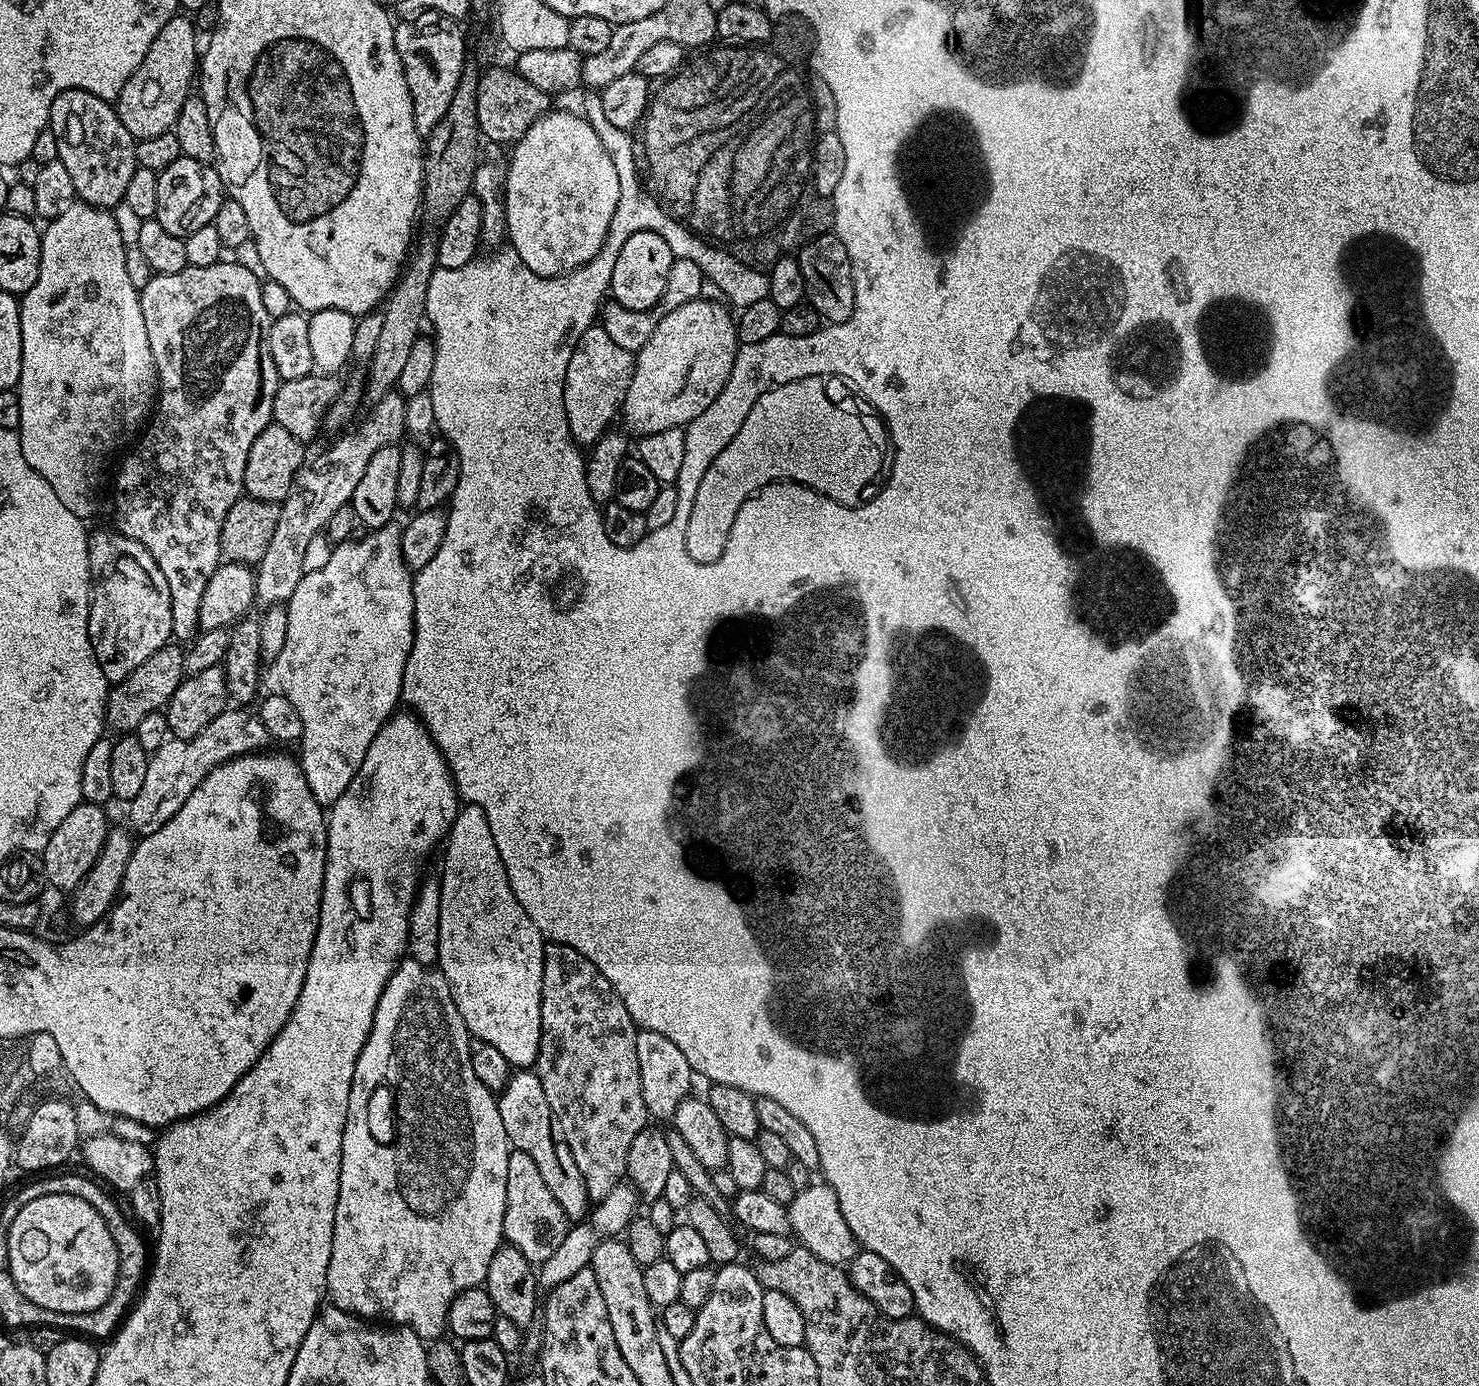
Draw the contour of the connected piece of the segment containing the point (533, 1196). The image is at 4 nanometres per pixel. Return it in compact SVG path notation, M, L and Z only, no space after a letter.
M509 1151L506 1162L506 1210L504 1211L504 1240L512 1244L522 1254L522 1258L529 1260L534 1266L542 1265L550 1254L561 1245L570 1227L568 1215L558 1206L554 1194L546 1187L546 1181L538 1171L538 1166L530 1159L530 1154Z

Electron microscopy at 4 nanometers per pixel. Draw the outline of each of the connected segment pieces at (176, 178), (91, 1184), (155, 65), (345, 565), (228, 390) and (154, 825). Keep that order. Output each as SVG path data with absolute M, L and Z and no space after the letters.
M180 155L158 174L158 210L154 218L162 222L162 227L170 234L189 236L194 234L194 230L202 230L202 226L212 222L225 198L224 183L212 164L194 162L194 158Z
M48 1174L43 1178L37 1179L35 1182L25 1183L23 1185L24 1196L32 1196L32 1192L40 1192L43 1196L46 1194L74 1194L78 1198L90 1202L90 1206L99 1208L102 1218L106 1222L106 1226L110 1226L110 1238L114 1238L114 1246L118 1248L118 1262L120 1263L120 1273L118 1274L116 1285L108 1301L98 1310L82 1312L82 1318L80 1320L76 1320L75 1318L73 1320L62 1320L63 1329L70 1330L72 1325L76 1324L76 1327L72 1329L73 1333L83 1334L88 1338L108 1335L108 1337L111 1337L121 1327L122 1321L127 1317L130 1309L133 1307L134 1301L137 1299L138 1293L141 1291L146 1279L146 1273L150 1267L149 1245L148 1248L144 1245L144 1240L140 1237L142 1235L141 1229L129 1219L125 1209L123 1207L120 1209L107 1196L109 1193L95 1179L89 1178L87 1175L84 1175L85 1177L56 1175L60 1174Z
M187 15L172 16L170 22L166 22L166 26L158 30L158 38L154 38L138 70L134 70L126 86L122 86L114 107L118 118L122 118L122 126L130 130L136 141L154 138L154 134L175 129L178 110L182 110L182 102L186 102L186 98L193 91L194 81L198 76L196 38L198 31Z
M399 523L384 524L380 528L365 531L363 533L365 536L361 540L353 538L344 541L343 544L335 545L331 549L333 552L325 558L324 564L318 565L313 572L312 569L305 571L302 582L298 582L298 587L294 589L294 594L290 594L286 605L288 617L284 620L284 645L276 656L276 680L280 683L279 691L286 698L290 698L294 710L298 710L298 715L302 718L302 734L298 741L299 771L310 786L310 794L314 794L316 803L321 806L331 806L334 802L338 802L338 798L342 798L346 786L354 782L366 758L366 750L370 750L370 742L374 742L374 734L378 734L378 730L393 716L401 703L402 674L406 670L406 658L410 658L414 640L414 590L412 589L414 572L406 566L402 558L400 530Z
M221 262L214 266L191 266L182 269L178 274L165 276L153 275L144 288L139 289L142 318L146 318L146 334L150 338L150 350L156 363L156 379L158 381L158 407L151 417L150 423L143 429L136 452L129 451L120 473L116 476L116 524L115 531L121 532L126 538L134 538L158 562L158 570L166 578L166 586L170 586L170 602L172 603L172 635L177 641L188 642L197 635L200 628L198 606L202 606L202 594L206 590L206 582L210 582L210 574L222 562L220 551L220 535L222 522L226 514L230 514L230 506L238 502L244 492L244 475L246 474L246 458L250 458L250 446L254 446L254 438L262 434L269 424L273 423L274 394L280 385L278 370L274 370L274 358L270 358L268 349L268 330L270 323L266 309L262 306L262 280L255 277L245 266L235 262Z
M229 706L218 714L194 739L169 737L166 743L151 753L145 782L138 794L128 802L127 825L133 835L148 837L160 830L182 808L187 798L201 785L202 778L220 764L234 757L259 751L269 743L270 737L257 713L240 706Z

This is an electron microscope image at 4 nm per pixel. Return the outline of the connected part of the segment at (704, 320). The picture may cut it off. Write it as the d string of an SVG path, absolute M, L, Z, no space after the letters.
M691 300L686 306L678 306L678 310L670 310L658 326L654 326L654 334L650 334L650 342L635 353L632 365L632 377L624 395L622 420L628 423L629 433L637 432L637 437L656 434L662 430L681 428L691 425L698 414L708 411L710 402L722 394L722 386L726 386L726 378L734 372L734 358L738 354L736 339L736 321L733 313L728 313L716 300Z

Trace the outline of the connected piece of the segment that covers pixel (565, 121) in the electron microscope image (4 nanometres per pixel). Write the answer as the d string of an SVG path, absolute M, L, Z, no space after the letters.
M549 110L542 118L511 145L508 173L504 183L504 209L506 210L507 243L539 276L563 276L581 268L602 246L614 206L618 206L618 175L614 162L602 146L594 126L583 115Z

